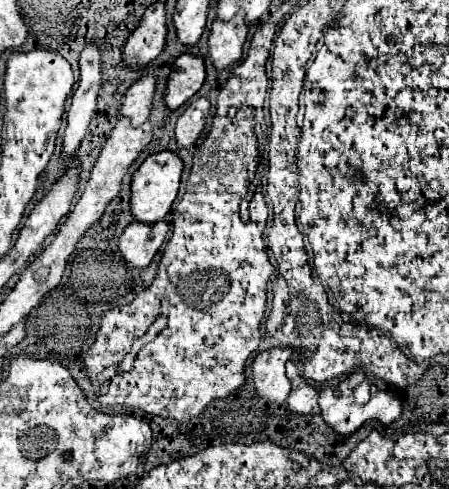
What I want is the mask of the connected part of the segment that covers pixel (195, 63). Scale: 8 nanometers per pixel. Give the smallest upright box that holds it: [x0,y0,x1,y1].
[164,53,206,109]

